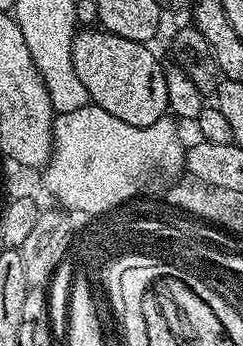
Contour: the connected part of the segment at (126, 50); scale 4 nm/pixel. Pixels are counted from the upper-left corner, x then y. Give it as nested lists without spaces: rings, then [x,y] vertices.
[[[83,28],[72,44],[73,68],[85,84],[90,101],[105,108],[109,116],[125,120],[125,124],[148,126],[161,120],[167,113],[165,66],[146,42],[125,40],[125,36],[110,34],[102,28]]]

